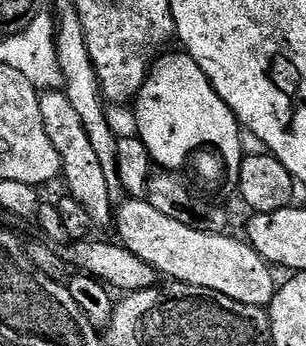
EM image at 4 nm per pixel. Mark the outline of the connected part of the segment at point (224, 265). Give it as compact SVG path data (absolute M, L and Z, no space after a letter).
M127 198L119 202L117 227L121 246L136 253L140 261L155 267L159 276L167 280L224 293L224 297L232 297L232 301L240 301L240 305L266 309L274 299L276 282L270 272L273 271L271 264L261 259L249 242L241 238L233 239L230 233L217 235L188 229L188 225L180 225L180 221L172 221L172 217L164 217L164 213L152 209L145 199Z

